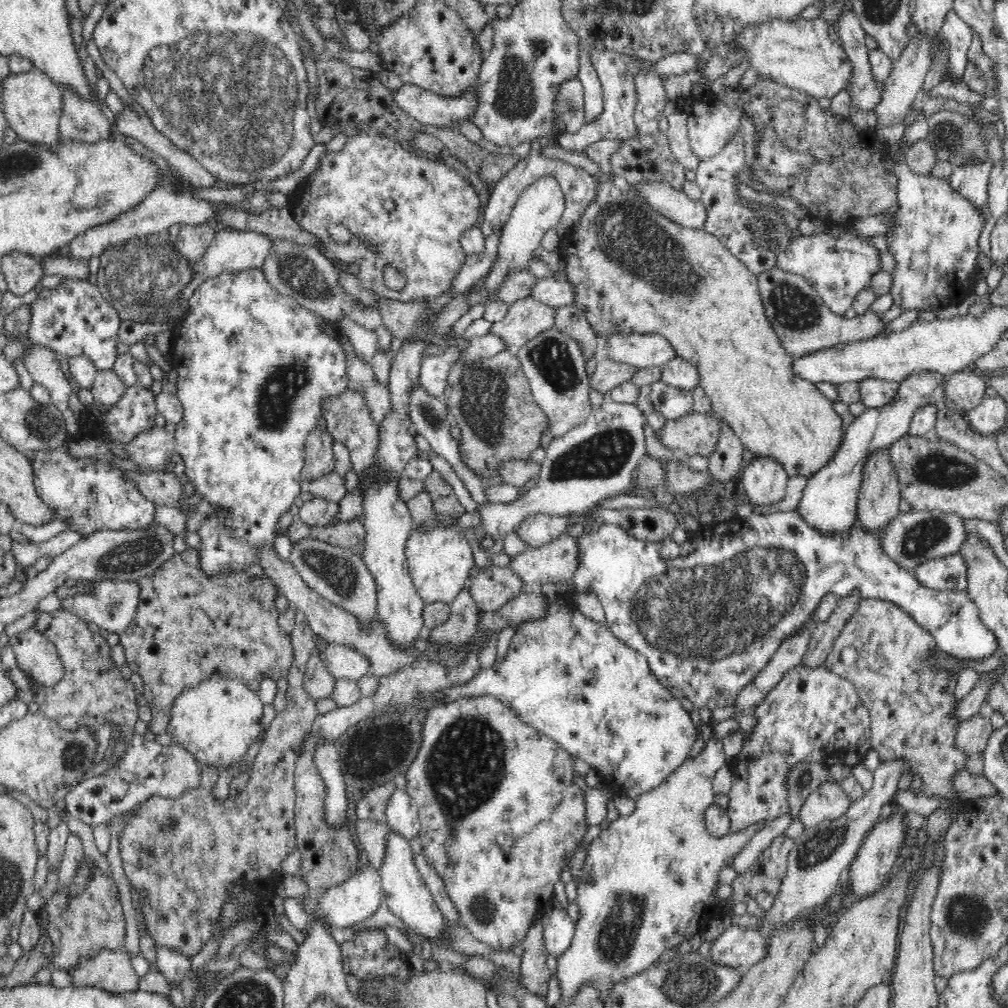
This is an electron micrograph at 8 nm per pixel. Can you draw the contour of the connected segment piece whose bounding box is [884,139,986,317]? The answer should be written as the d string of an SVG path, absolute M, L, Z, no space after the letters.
M900 141L888 147L888 152L893 159L893 171L898 177L898 201L900 207L896 212L888 215L888 232L884 235L889 246L889 252L895 259L895 268L891 274L892 304L900 306L902 312L907 310L924 310L928 317L940 309L946 308L964 297L972 294L972 284L976 276L976 258L978 258L978 238L985 223L985 214L981 212L960 194L953 191L948 180L938 176L919 175L912 172L904 161L896 161L896 154L902 150Z

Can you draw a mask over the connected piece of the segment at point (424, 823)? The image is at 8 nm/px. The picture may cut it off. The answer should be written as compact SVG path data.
M477 696L477 697L460 697L455 701L444 703L438 705L437 707L432 707L431 709L426 710L425 719L423 720L423 731L421 734L421 743L418 752L416 753L416 758L412 761L412 766L406 770L406 780L407 780L407 793L412 797L412 800L418 805L419 810L419 821L421 824L419 837L422 844L422 853L421 855L425 857L425 861L434 869L438 877L442 878L444 882L446 892L449 896L451 903L455 905L455 910L460 914L461 924L466 926L468 930L472 933L472 936L481 943L484 943L490 947L490 949L496 951L506 951L512 950L515 945L523 945L526 936L528 936L528 929L532 925L532 920L536 916L536 912L540 910L540 902L547 899L548 897L553 897L553 889L555 884L560 885L560 875L562 868L565 865L568 865L570 857L573 856L576 848L580 846L580 841L586 834L588 830L588 825L586 820L586 811L585 811L585 795L581 793L580 788L576 783L574 783L574 758L570 756L570 753L567 750L561 748L556 741L550 739L546 735L540 736L539 732L532 727L532 725L527 725L519 716L516 711L512 710L508 705L504 704L502 701L494 696Z

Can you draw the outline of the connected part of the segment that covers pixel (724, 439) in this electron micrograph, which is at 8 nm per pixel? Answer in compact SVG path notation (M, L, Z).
M721 422L720 427L721 434L715 448L716 452L709 457L709 475L718 483L726 484L734 481L738 472L741 472L743 446L728 425Z

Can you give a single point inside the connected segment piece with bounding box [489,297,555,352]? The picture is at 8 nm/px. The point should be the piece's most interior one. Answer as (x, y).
(525, 319)

